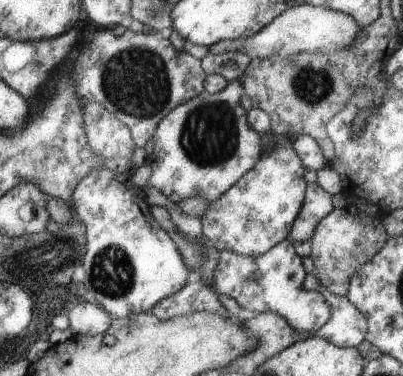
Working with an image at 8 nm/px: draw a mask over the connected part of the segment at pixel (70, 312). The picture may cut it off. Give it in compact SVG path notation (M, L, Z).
M62 302L59 310L68 316L69 328L74 336L103 334L113 320L113 317L101 305L93 302L81 302L78 305Z

